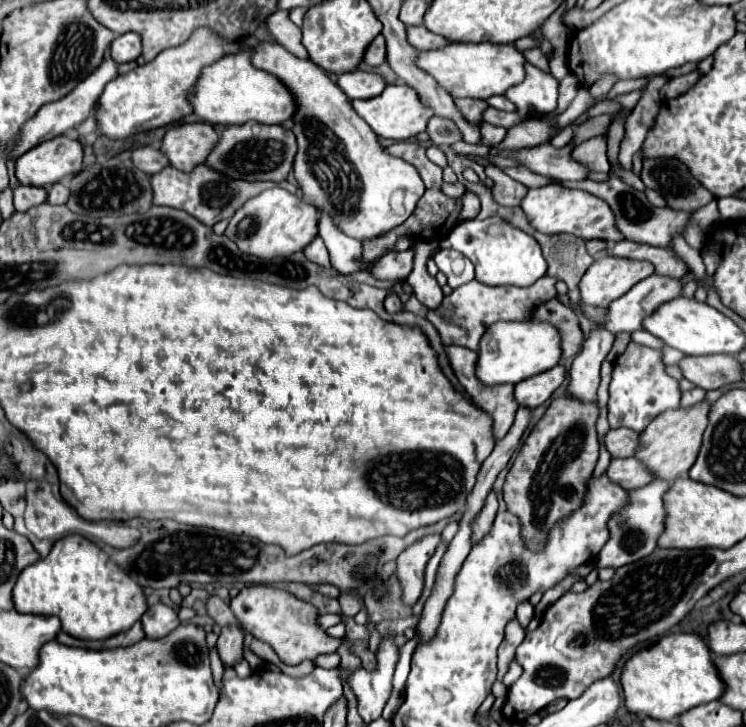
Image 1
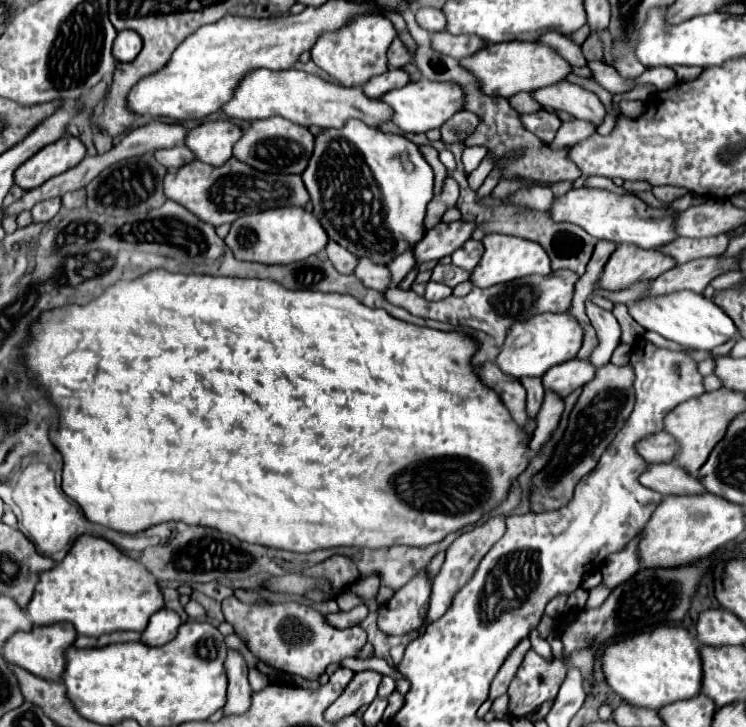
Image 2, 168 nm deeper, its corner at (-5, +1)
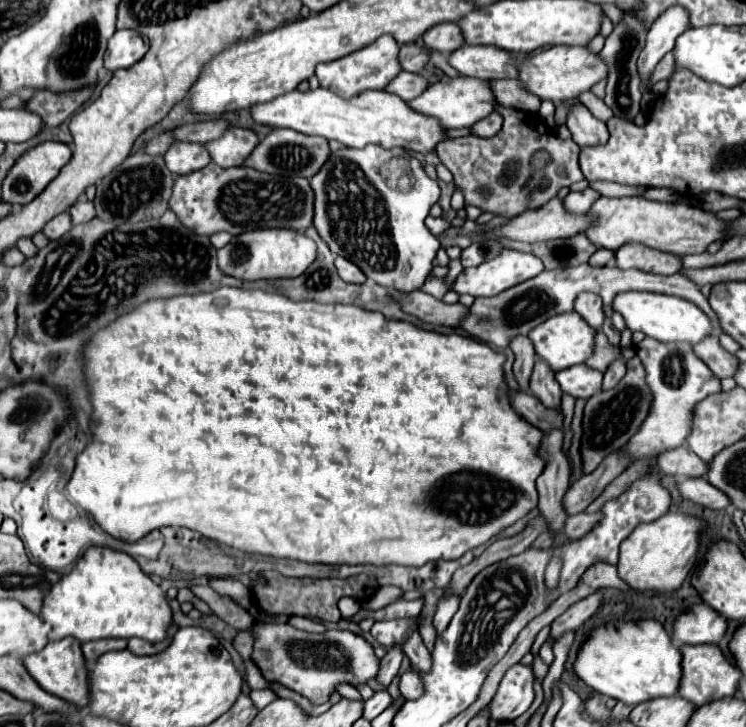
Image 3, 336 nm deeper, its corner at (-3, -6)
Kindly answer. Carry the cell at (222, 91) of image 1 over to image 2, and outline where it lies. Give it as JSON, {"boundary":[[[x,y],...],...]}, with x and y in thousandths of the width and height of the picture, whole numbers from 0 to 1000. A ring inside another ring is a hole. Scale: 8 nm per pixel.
{"boundary":[[[339,96],[318,118],[315,132],[299,146],[299,154],[315,165],[350,165],[363,160],[379,160],[401,173],[428,173],[428,176],[457,176],[468,162],[479,162],[497,176],[508,176],[524,168],[524,151],[511,135],[489,132],[487,121],[462,121],[444,116],[428,105],[412,102],[406,96]]]}

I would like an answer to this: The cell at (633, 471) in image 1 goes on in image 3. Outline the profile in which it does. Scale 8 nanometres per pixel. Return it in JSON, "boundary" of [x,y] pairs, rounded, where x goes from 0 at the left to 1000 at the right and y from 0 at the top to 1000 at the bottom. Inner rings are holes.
{"boundary":[[[942,656],[910,659],[908,673],[910,673],[916,686],[924,686],[934,695],[942,695],[950,700],[977,697],[977,686],[972,686],[972,681],[966,681],[966,675],[961,675],[956,667],[950,667],[948,659],[942,659]]]}

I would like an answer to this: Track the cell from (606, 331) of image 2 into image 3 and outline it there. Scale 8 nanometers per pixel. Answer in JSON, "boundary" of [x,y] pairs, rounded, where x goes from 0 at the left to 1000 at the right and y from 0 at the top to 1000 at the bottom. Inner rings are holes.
{"boundary":[[[779,403],[773,409],[773,417],[771,417],[771,428],[795,450],[795,453],[806,453],[808,442],[811,442],[811,431],[808,431],[808,417],[806,417],[806,409],[803,406],[795,406],[795,403]]]}

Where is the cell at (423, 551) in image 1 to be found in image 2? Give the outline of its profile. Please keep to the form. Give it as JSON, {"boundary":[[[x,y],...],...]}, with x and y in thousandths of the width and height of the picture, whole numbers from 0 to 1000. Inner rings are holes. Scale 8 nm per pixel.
{"boundary":[[[570,787],[559,790],[546,806],[508,836],[505,861],[519,875],[543,875],[570,858],[578,820],[578,798]]]}

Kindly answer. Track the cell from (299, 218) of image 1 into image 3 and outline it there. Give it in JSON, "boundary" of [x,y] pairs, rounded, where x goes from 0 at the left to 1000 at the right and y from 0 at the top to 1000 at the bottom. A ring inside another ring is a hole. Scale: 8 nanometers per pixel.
{"boundary":[[[342,315],[312,326],[302,340],[291,345],[294,367],[304,378],[320,384],[374,384],[374,381],[401,381],[425,354],[425,334],[414,329],[406,318],[395,315]]]}

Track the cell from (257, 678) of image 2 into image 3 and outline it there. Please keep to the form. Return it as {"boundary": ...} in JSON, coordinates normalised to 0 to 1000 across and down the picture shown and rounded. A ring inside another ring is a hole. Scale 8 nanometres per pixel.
{"boundary":[[[350,948],[350,950],[336,950],[336,964],[345,975],[353,975],[358,972],[371,956],[363,950],[363,948]]]}

